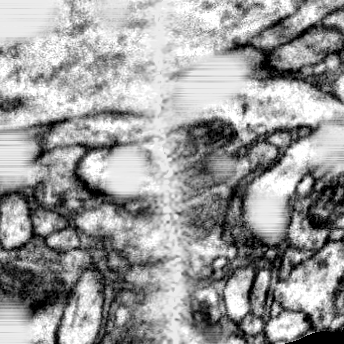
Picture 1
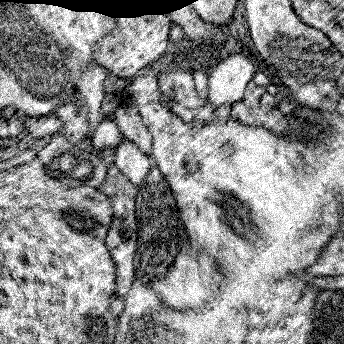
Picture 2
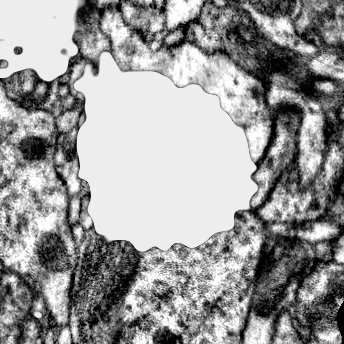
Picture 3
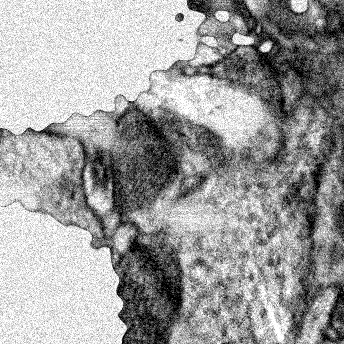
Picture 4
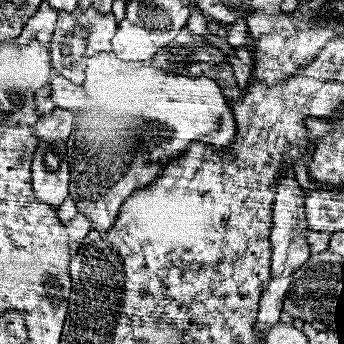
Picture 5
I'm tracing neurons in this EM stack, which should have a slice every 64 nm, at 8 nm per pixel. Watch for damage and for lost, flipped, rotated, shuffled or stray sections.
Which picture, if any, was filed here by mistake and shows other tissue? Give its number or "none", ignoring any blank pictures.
1

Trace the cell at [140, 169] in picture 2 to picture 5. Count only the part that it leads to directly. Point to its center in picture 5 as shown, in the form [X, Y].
[68, 95]

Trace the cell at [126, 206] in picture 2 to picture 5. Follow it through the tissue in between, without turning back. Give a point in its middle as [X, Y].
[58, 126]

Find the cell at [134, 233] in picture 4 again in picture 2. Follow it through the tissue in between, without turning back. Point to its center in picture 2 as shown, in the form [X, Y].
[141, 300]

